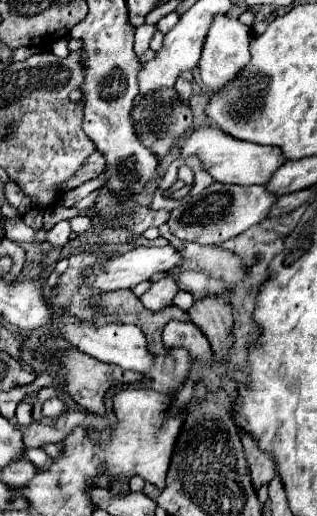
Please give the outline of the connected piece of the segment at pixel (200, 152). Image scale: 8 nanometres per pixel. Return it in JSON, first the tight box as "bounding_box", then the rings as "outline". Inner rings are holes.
{"bounding_box":[181,125,285,185],"outline":[[[215,125],[195,129],[181,145],[181,159],[195,155],[205,171],[219,183],[235,183],[235,185],[263,185],[277,171],[281,163],[285,163],[281,151],[277,147],[265,147],[257,143],[247,143],[229,137],[227,133],[219,133]]]}

